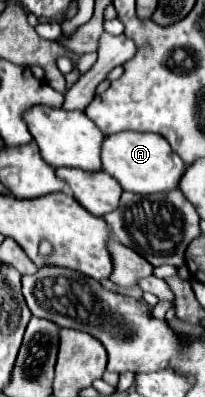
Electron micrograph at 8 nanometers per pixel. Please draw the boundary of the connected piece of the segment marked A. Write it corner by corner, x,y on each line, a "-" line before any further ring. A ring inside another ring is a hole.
118,132
104,136
100,160
102,160
102,170
114,176
120,182
122,190
136,194
154,194
178,188
180,176
184,174
186,168
186,164
170,148
166,138
150,132

